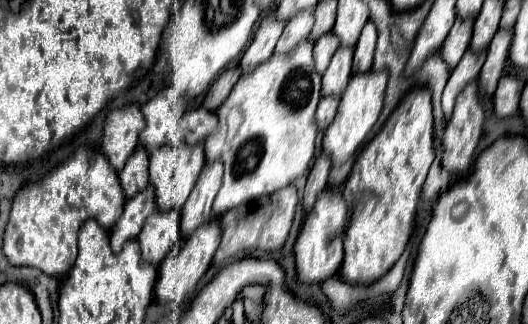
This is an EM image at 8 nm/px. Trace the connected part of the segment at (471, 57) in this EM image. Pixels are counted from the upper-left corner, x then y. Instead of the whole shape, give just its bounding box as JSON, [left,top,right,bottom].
[443,50,487,120]

